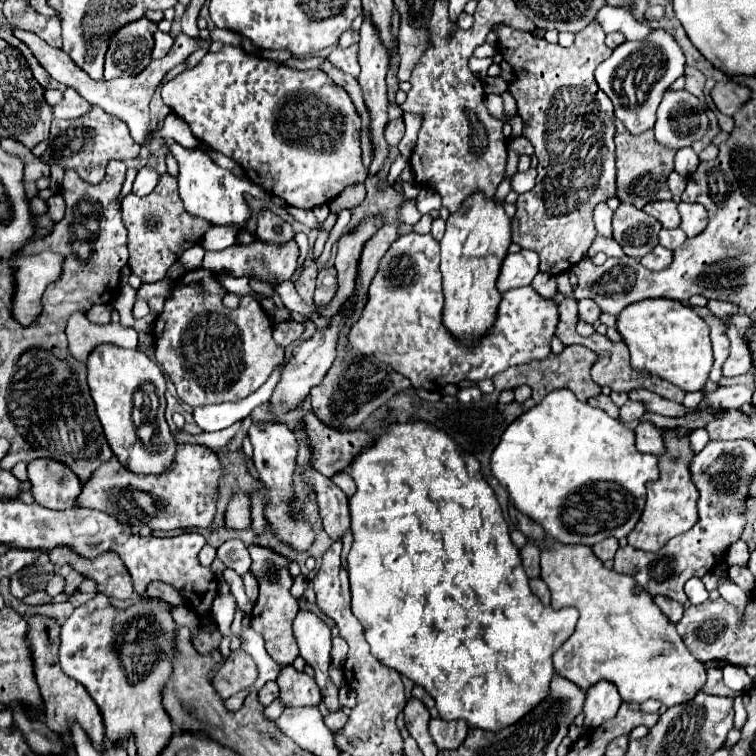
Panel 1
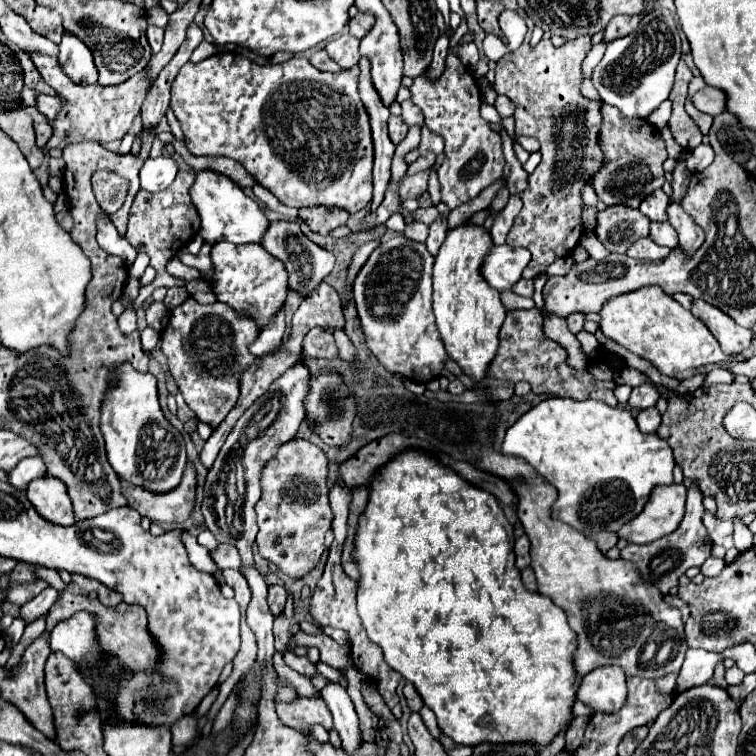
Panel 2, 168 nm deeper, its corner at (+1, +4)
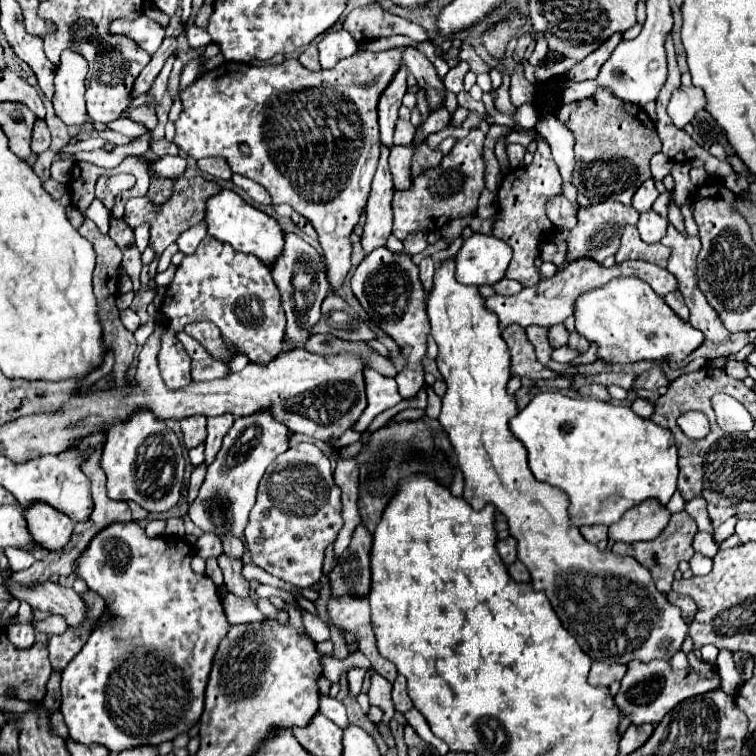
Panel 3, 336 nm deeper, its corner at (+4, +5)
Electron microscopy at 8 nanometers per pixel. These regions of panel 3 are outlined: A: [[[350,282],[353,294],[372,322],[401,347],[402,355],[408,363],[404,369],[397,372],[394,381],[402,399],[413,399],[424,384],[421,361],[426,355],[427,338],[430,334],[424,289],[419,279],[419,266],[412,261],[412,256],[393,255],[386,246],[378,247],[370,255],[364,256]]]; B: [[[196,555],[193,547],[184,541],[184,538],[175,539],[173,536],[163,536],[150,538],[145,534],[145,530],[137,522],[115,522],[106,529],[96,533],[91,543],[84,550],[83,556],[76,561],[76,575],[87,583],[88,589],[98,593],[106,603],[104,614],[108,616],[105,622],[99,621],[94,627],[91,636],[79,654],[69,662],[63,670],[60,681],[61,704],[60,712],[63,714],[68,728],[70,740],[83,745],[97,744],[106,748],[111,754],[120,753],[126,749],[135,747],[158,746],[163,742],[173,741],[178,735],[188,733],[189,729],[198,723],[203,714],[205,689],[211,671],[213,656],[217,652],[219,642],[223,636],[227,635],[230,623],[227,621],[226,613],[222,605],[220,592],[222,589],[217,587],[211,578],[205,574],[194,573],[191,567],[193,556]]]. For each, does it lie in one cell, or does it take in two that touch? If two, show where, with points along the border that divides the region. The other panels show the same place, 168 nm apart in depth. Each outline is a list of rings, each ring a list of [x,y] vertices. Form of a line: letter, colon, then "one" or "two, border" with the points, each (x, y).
A: one
B: one

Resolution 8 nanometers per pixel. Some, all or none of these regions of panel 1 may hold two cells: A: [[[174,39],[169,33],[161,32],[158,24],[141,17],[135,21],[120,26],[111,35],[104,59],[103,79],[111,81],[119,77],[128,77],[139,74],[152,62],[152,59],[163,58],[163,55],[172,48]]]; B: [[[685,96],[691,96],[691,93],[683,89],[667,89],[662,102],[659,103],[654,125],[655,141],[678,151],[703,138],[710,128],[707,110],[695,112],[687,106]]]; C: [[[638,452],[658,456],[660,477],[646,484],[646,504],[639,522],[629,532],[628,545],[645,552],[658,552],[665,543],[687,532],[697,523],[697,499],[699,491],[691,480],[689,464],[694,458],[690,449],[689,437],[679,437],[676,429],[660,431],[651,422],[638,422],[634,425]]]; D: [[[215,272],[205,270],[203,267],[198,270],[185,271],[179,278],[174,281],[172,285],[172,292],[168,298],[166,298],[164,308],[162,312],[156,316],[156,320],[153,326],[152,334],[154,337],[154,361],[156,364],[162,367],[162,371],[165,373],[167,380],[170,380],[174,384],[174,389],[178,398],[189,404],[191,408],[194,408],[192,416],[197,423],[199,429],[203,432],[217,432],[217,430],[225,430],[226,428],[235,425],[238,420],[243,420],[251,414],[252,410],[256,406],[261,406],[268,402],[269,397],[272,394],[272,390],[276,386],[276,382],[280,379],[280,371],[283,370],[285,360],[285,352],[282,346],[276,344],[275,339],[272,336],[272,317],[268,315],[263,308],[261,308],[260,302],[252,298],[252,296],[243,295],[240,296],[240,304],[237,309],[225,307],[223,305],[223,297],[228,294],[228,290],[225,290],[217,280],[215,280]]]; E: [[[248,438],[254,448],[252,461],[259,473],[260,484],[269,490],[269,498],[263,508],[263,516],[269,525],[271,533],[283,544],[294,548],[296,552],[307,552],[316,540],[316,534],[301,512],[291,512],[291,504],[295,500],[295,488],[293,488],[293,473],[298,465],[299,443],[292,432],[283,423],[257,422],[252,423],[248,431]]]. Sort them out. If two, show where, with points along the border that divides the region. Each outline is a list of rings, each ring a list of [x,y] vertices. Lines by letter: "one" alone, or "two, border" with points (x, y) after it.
A: two, border (157, 28), (152, 33), (152, 58)
B: one
C: two, border (662, 431), (661, 434), (666, 449), (664, 453), (657, 455)
D: two, border (283, 363), (279, 364), (261, 385), (243, 399), (198, 405), (194, 409)
E: one

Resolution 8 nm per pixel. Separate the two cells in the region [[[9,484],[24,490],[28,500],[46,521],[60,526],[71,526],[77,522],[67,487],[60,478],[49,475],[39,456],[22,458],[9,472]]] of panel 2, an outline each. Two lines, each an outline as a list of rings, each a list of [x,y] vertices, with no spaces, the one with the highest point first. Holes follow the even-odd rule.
[[[39,456],[22,458],[21,462],[9,472],[9,484],[15,489],[25,491],[31,481],[46,475],[49,475],[49,471],[46,471],[45,464]]]
[[[52,475],[35,478],[25,494],[46,521],[60,526],[71,526],[77,522],[67,487],[60,478]]]

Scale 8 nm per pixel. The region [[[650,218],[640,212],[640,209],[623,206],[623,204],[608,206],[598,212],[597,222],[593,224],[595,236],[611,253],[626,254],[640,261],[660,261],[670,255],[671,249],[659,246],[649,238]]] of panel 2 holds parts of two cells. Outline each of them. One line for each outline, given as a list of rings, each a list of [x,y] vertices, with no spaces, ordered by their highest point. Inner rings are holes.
[[[618,204],[598,212],[593,228],[595,236],[607,250],[625,254],[639,238],[649,237],[650,224],[650,218],[642,214],[640,209]]]
[[[649,237],[639,238],[635,244],[629,246],[625,253],[627,256],[640,261],[660,261],[670,255],[671,249],[659,246]]]

